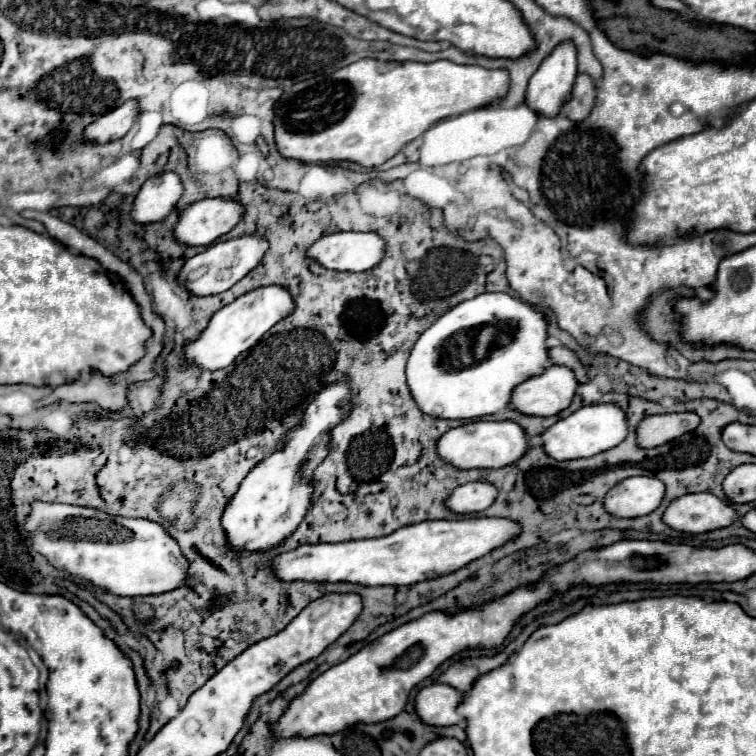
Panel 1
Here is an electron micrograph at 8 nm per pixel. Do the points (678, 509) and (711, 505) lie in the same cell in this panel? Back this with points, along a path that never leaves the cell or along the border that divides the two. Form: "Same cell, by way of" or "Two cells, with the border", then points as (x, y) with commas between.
Same cell, by way of (694, 508)

